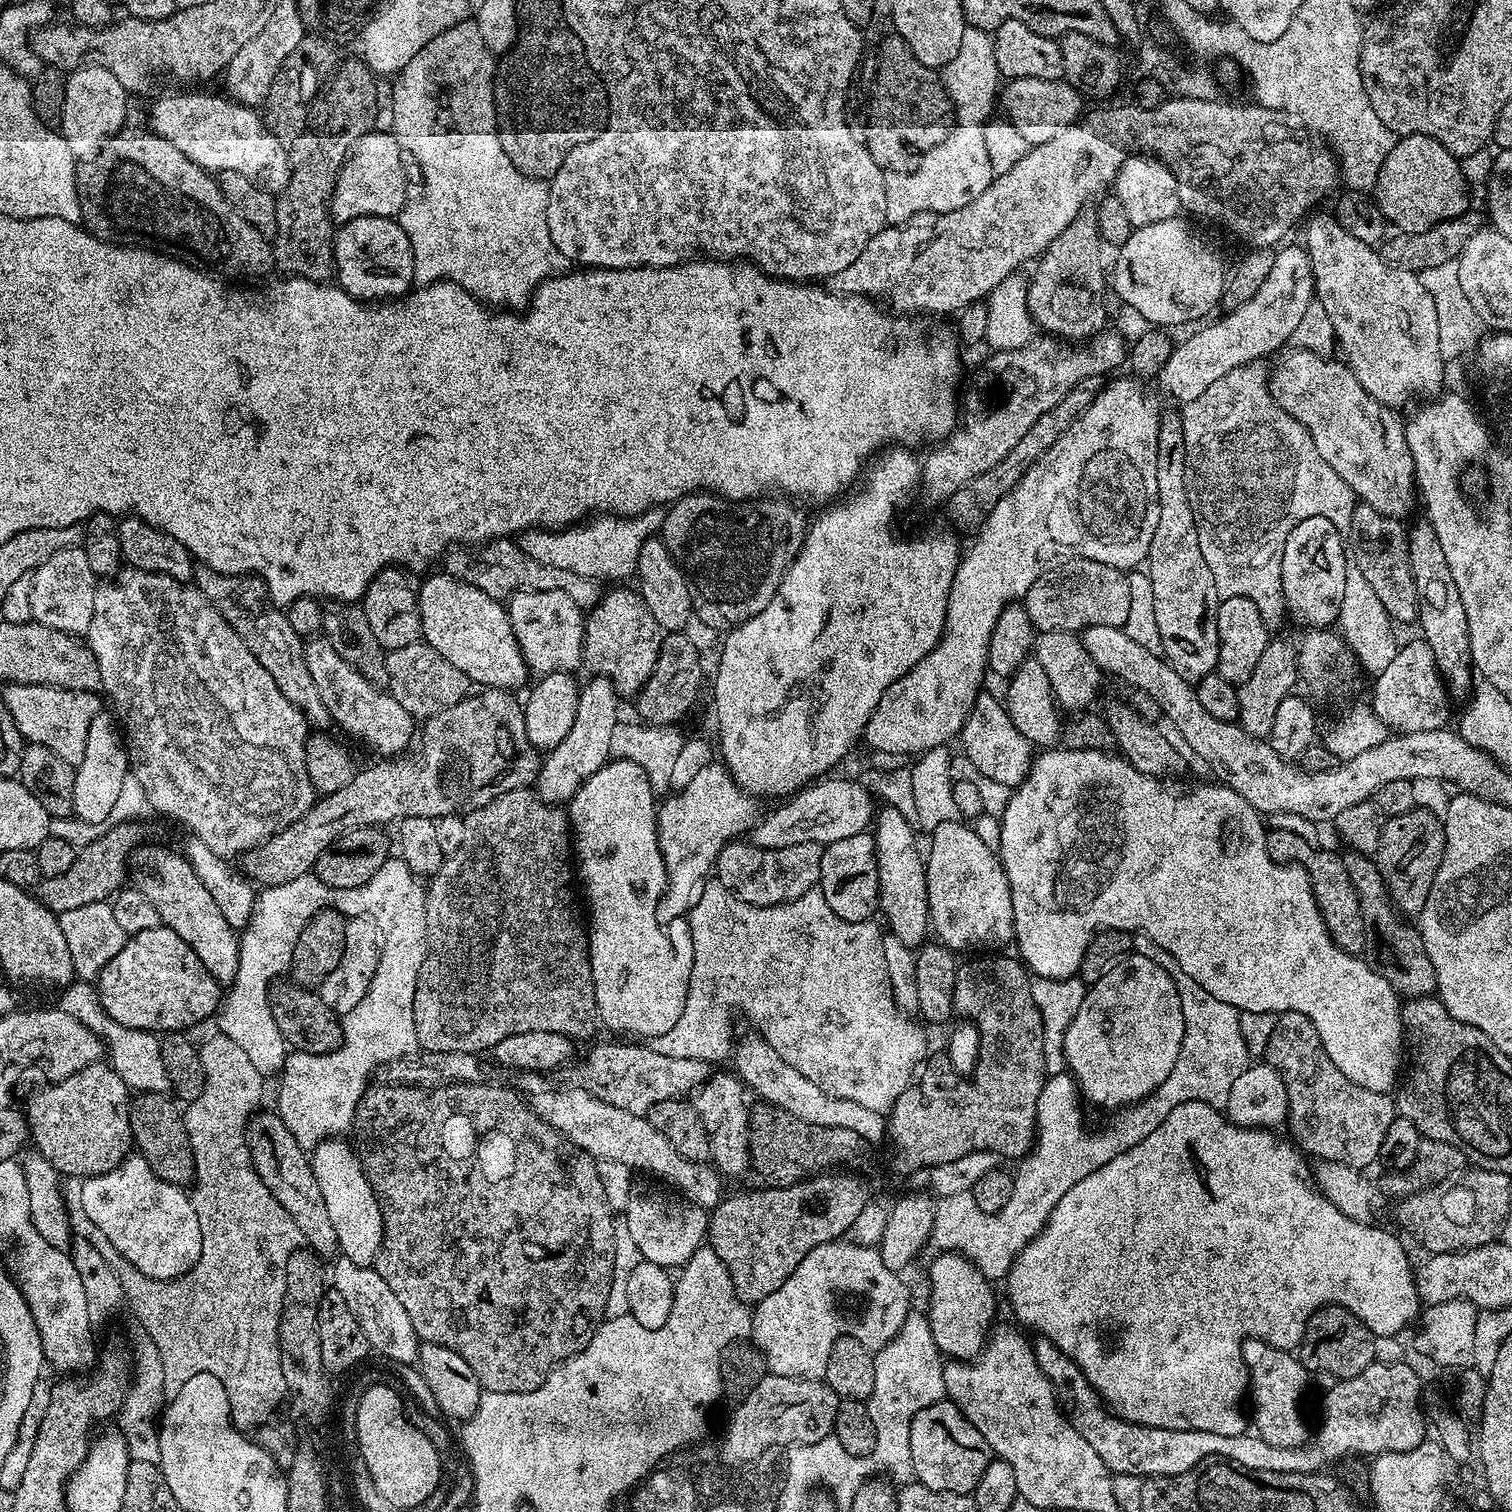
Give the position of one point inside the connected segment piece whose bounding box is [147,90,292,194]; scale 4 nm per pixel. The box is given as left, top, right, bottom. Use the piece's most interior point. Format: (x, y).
(218, 134)

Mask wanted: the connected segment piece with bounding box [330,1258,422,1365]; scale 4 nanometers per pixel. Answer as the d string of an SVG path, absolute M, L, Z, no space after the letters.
M340 1258L335 1261L336 1269L331 1269L330 1280L334 1283L334 1290L346 1298L346 1306L354 1310L354 1318L362 1326L369 1345L376 1348L385 1358L391 1358L398 1363L415 1365L420 1358L420 1346L422 1341L416 1337L414 1326L410 1322L410 1314L406 1314L406 1306L398 1302L394 1290L386 1286L386 1282L378 1275L375 1267L363 1268L354 1262Z

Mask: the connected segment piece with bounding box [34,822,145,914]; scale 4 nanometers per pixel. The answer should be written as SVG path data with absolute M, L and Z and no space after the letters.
M136 822L111 825L106 834L77 851L74 866L70 866L66 874L43 877L34 889L42 906L59 914L75 910L77 906L90 906L90 902L105 902L115 896L129 879L132 851L140 847L145 839L144 832L138 825Z

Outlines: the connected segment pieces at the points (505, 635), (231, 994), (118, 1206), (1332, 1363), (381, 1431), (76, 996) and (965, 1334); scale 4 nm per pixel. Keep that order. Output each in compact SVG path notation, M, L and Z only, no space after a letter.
M443 570L437 572L437 576L425 575L424 585L419 585L416 593L423 643L438 650L450 666L458 666L473 685L509 690L527 685L530 669L510 626L507 607L490 594L482 594L478 586L470 586Z
M312 882L305 900L300 900L299 894L292 890L288 886L270 887L257 895L252 918L238 936L238 974L227 989L218 1012L219 1035L238 1042L250 1062L254 1062L254 1066L258 1066L258 1070L268 1078L281 1072L290 1051L282 1038L282 1030L278 1030L278 1022L274 1022L268 993L274 981L291 969L294 946L308 919L329 907L334 900L333 893L322 883Z
M129 1154L114 1170L87 1177L82 1186L82 1205L84 1215L114 1242L114 1250L151 1280L180 1279L196 1266L202 1254L202 1230L198 1226L198 1214L194 1214L191 1195L181 1185L158 1178L142 1155Z
M1327 1304L1304 1323L1304 1333L1298 1345L1298 1359L1309 1373L1334 1374L1337 1380L1354 1378L1374 1362L1376 1337L1348 1308L1340 1304Z
M379 1382L370 1385L361 1396L355 1401L356 1410L354 1417L356 1421L355 1443L360 1443L360 1456L362 1466L370 1470L372 1485L382 1500L390 1502L397 1510L407 1510L410 1506L418 1506L430 1498L441 1487L440 1474L442 1475L442 1465L434 1446L430 1444L430 1439L416 1430L410 1424L410 1419L406 1416L403 1409L404 1396L396 1393L388 1382Z
M73 982L63 989L59 996L58 1007L60 1011L73 1016L82 1026L90 1029L98 1039L104 1041L110 1066L118 1074L118 1078L122 1078L122 1082L126 1082L128 1089L135 1090L137 1093L167 1093L169 1091L168 1071L162 1062L160 1036L157 1033L127 1028L118 1022L114 1022L114 1018L110 1018L106 1014L106 1010L100 1001L100 993L91 983Z
M945 1252L937 1257L928 1272L928 1280L932 1283L932 1297L929 1298L928 1308L926 1308L930 1330L933 1332L934 1342L945 1357L956 1362L967 1362L979 1356L993 1331L992 1319L996 1316L996 1296L992 1293L993 1285L963 1254Z

